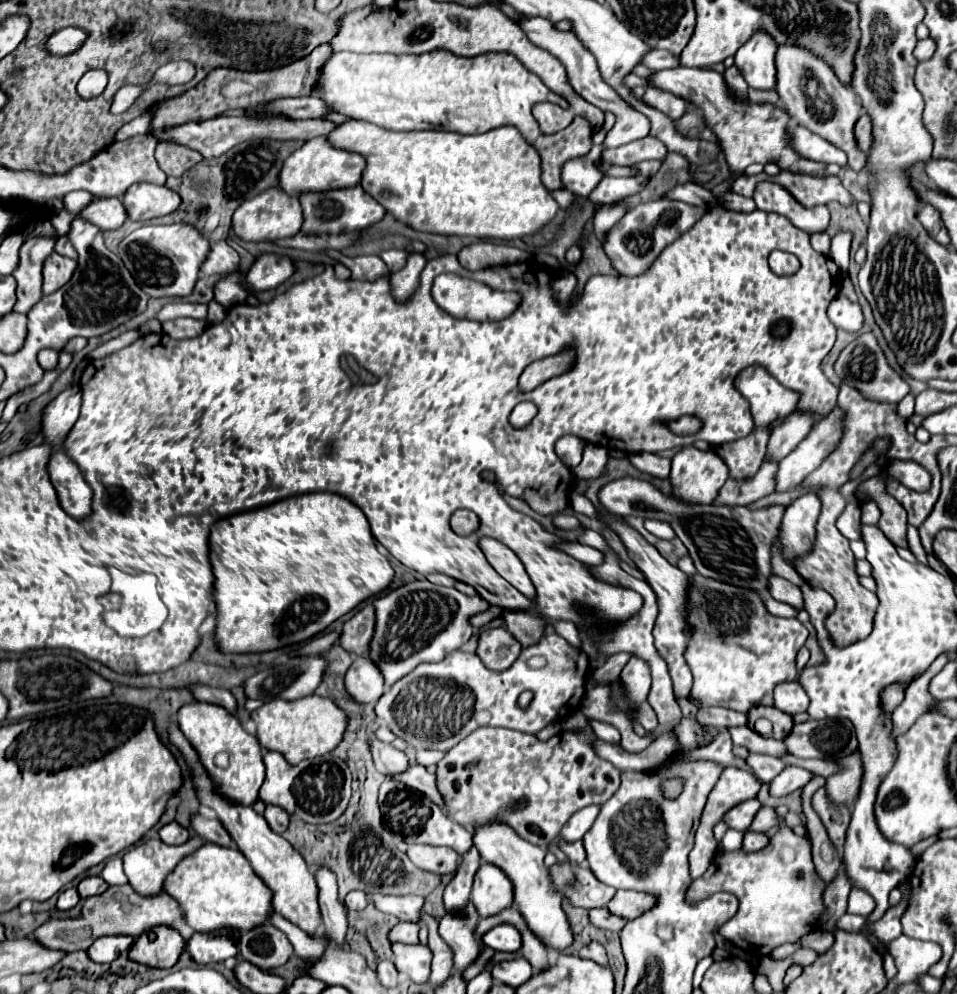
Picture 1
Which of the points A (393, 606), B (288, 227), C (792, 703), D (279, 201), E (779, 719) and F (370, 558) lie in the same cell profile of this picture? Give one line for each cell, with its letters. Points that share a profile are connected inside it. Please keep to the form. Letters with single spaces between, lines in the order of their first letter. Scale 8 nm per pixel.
A
B D
C
E
F

